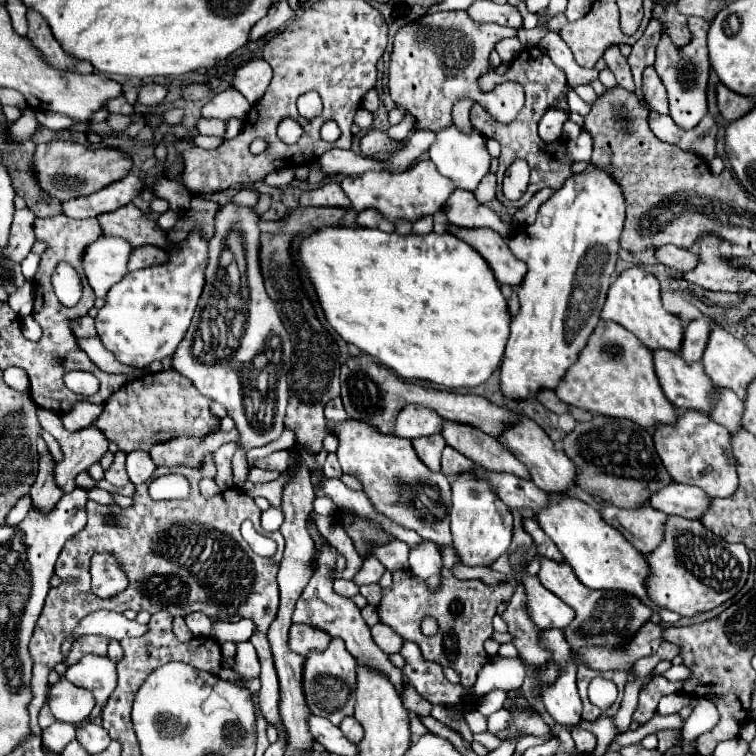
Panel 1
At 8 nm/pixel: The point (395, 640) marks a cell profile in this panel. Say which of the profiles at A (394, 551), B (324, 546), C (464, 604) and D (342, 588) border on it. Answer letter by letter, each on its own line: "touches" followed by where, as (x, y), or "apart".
A: apart
B: touches (376, 643)
C: touches (393, 629)
D: apart

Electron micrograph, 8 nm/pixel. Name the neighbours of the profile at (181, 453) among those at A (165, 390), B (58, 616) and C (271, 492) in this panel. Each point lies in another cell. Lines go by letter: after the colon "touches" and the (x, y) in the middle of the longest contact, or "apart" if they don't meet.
A: touches (178, 436)
B: touches (178, 464)
C: apart

